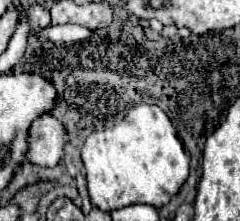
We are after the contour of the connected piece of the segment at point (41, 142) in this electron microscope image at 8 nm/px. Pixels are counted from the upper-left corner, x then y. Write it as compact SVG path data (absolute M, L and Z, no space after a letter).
M43 114L29 126L29 150L25 158L35 166L57 166L63 156L65 128L51 114Z

